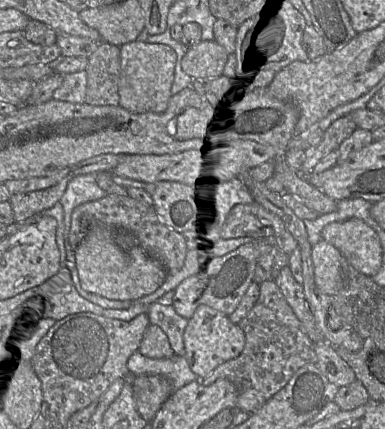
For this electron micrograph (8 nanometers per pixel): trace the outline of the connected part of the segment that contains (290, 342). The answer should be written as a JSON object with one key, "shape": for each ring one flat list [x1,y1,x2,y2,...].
{"shape":[[272,279,259,285,256,303,238,325,245,335,242,352,236,358,217,366,200,381,208,386,217,379,228,379,236,386,238,407,253,413,281,390,298,369,310,363,316,364,316,354,314,343]]}

